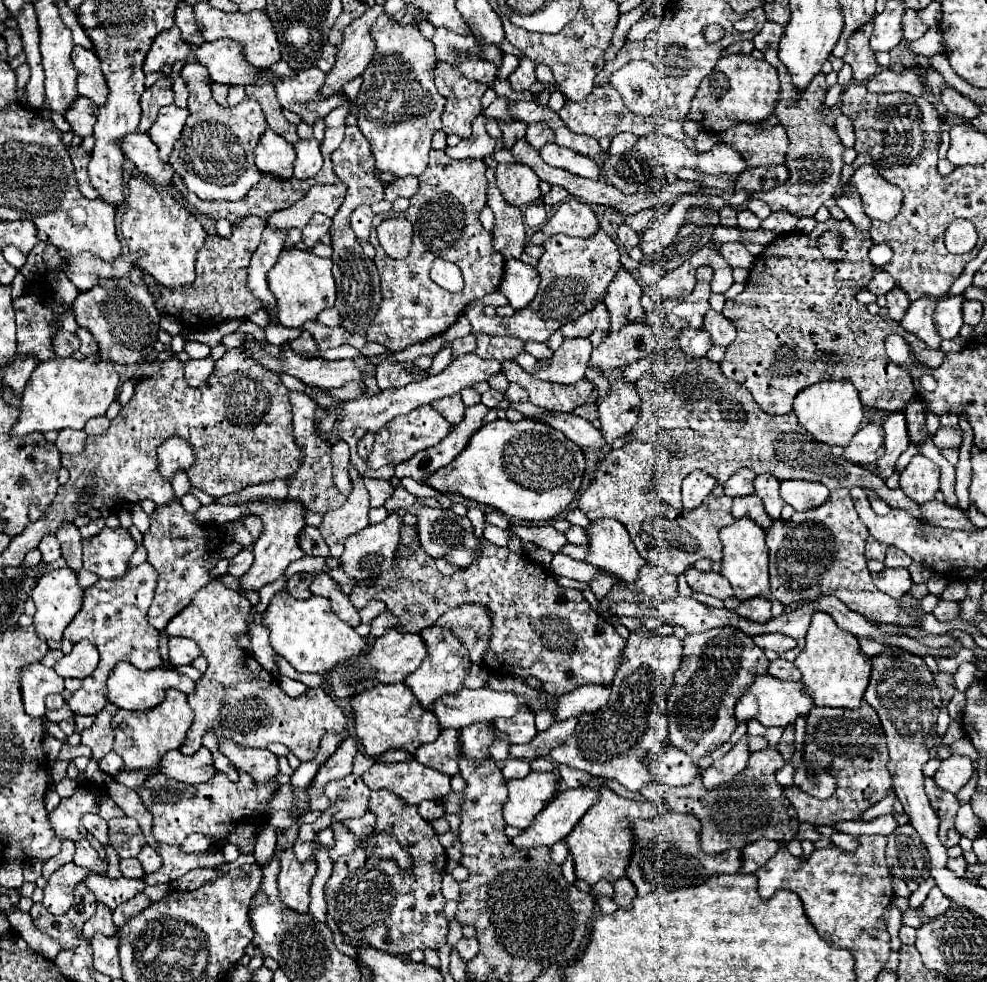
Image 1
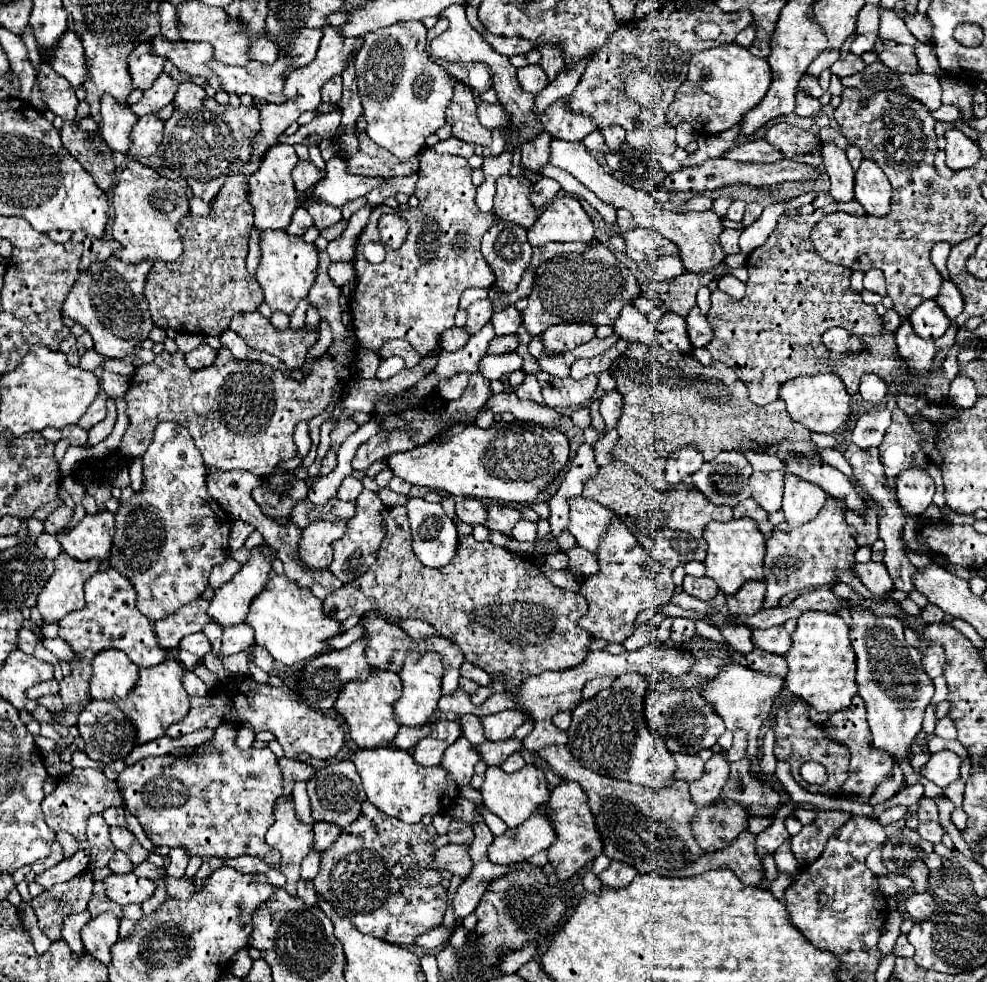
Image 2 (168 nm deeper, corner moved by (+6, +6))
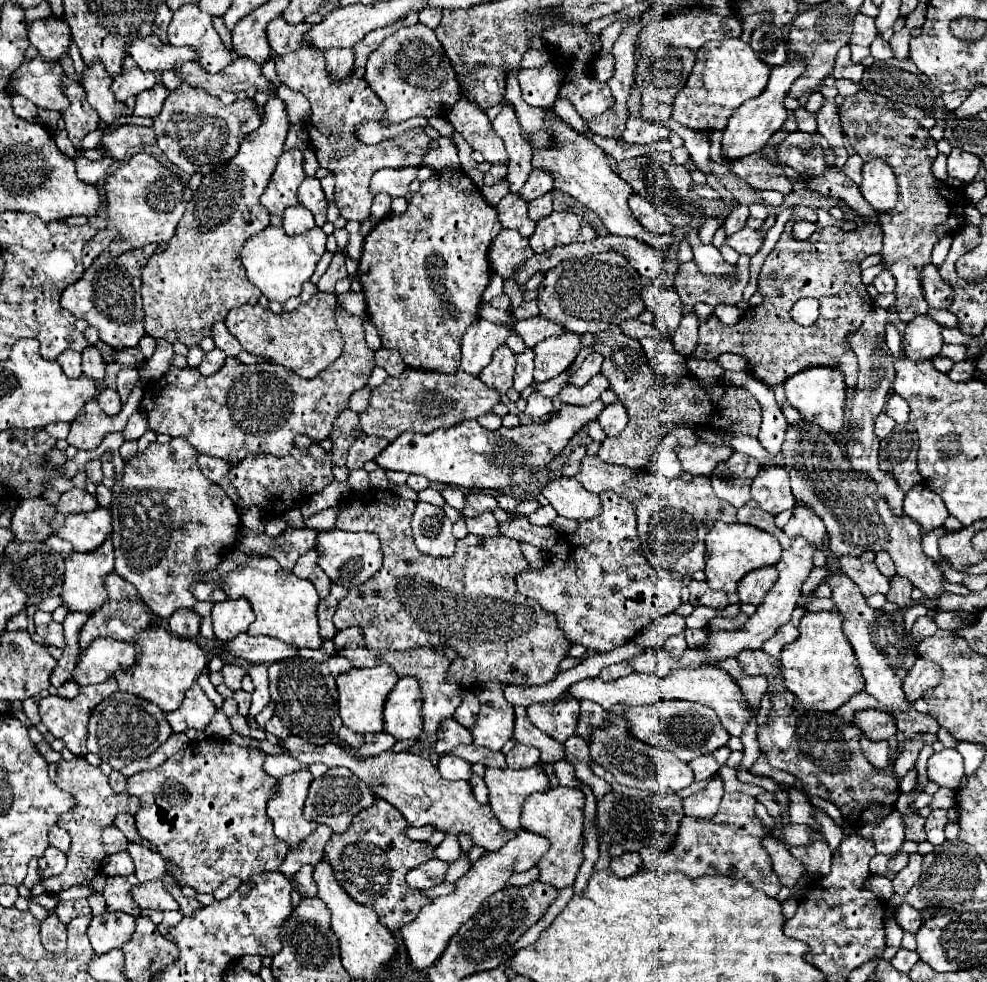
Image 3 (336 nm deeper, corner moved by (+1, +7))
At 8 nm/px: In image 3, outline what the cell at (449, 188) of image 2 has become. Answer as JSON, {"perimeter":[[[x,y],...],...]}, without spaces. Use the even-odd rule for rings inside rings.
{"perimeter":[[[447,170],[447,172],[433,174],[433,178],[429,178],[425,184],[421,184],[421,190],[409,200],[409,206],[407,206],[407,210],[403,214],[395,214],[395,212],[389,214],[387,218],[383,218],[371,230],[371,234],[367,234],[365,244],[363,244],[363,254],[361,254],[359,270],[357,270],[359,282],[363,286],[365,302],[367,302],[367,318],[377,328],[383,346],[385,348],[397,348],[409,368],[433,370],[433,372],[455,372],[455,370],[459,370],[459,360],[461,360],[461,334],[469,328],[469,324],[473,320],[477,320],[477,306],[481,302],[481,294],[483,294],[483,290],[491,282],[491,266],[489,266],[489,258],[487,258],[489,246],[491,246],[493,238],[497,236],[497,232],[501,228],[503,226],[499,222],[497,210],[483,200],[481,190],[471,182],[471,178],[463,170],[457,170],[457,172],[455,170],[451,170],[451,172]]]}

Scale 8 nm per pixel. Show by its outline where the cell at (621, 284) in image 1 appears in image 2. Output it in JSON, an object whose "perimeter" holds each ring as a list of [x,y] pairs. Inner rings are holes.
{"perimeter":[[[632,303],[624,305],[620,317],[614,323],[614,331],[618,331],[624,339],[634,341],[634,343],[642,343],[646,347],[658,345],[654,325]]]}

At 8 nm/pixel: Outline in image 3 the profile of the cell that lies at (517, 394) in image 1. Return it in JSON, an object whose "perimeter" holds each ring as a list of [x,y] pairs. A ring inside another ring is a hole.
{"perimeter":[[[533,392],[529,398],[527,398],[527,408],[525,408],[525,414],[533,416],[533,418],[541,418],[541,416],[547,416],[553,412],[553,402],[551,398],[539,394],[539,392]]]}

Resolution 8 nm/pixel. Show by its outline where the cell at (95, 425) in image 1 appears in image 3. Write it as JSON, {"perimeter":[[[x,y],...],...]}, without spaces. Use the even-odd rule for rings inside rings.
{"perimeter":[[[103,390],[99,394],[99,408],[105,412],[105,414],[118,414],[121,410],[121,400],[119,394],[115,390]]]}

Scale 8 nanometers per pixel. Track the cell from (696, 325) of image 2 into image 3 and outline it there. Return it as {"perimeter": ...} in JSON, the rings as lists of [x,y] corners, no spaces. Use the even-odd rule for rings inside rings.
{"perimeter":[[[695,312],[685,314],[677,328],[677,334],[673,334],[673,338],[671,338],[675,350],[679,350],[681,354],[691,354],[699,342],[697,328],[699,328],[699,320],[697,320]]]}

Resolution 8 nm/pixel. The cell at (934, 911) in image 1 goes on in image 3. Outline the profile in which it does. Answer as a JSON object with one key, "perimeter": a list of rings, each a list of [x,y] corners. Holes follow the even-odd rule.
{"perimeter":[[[903,904],[903,906],[897,908],[895,914],[897,914],[897,922],[899,922],[899,926],[903,930],[913,932],[913,934],[919,930],[919,926],[921,926],[921,912],[917,908],[913,908],[909,904]]]}

